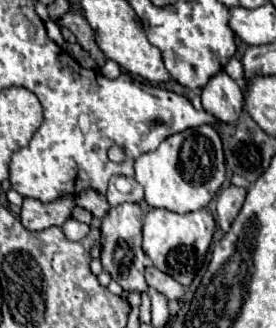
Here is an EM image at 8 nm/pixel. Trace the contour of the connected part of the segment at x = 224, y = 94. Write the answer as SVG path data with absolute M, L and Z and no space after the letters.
M218 71L202 89L202 107L226 127L234 127L242 115L244 91L226 71Z

